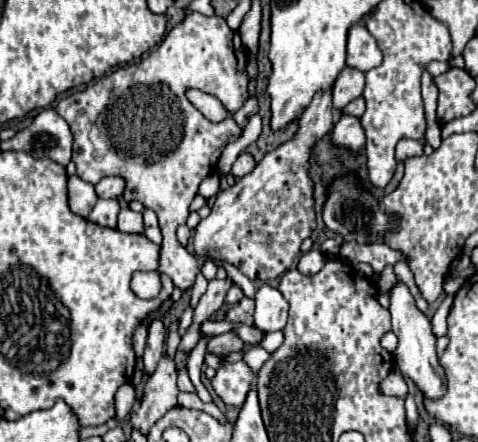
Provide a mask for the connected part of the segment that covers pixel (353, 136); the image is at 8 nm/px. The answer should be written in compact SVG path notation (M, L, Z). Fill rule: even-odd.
M342 115L342 119L332 129L332 141L342 147L350 147L352 151L358 151L364 147L366 135L364 127L358 117L354 115Z

